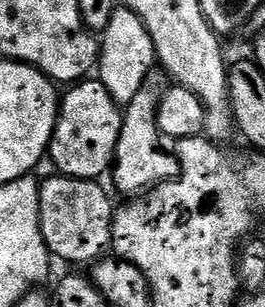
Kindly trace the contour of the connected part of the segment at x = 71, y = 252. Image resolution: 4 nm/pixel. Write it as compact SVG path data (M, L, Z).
M57 173L51 176L51 179L43 178L40 183L40 229L46 248L55 260L63 259L66 263L93 265L99 262L111 250L110 238L116 207L110 204L109 193L101 187L101 182L93 179L73 179Z

